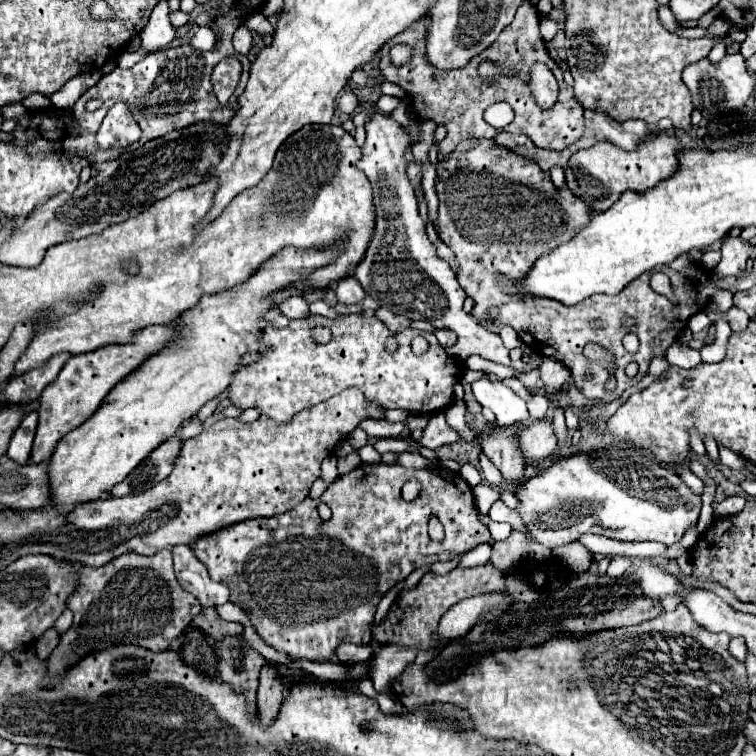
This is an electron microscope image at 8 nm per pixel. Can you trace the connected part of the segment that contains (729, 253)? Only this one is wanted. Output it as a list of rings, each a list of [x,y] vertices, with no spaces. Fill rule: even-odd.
[[[724,238],[722,242],[722,260],[720,264],[712,270],[716,278],[726,278],[726,276],[740,276],[746,268],[746,262],[750,258],[750,244],[742,242],[740,238]]]

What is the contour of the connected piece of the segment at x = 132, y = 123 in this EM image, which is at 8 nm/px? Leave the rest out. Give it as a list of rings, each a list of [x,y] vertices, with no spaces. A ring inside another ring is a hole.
[[[114,104],[106,118],[100,124],[100,130],[96,134],[98,146],[102,150],[108,148],[126,148],[130,144],[134,144],[140,138],[140,128],[130,112],[128,104]]]

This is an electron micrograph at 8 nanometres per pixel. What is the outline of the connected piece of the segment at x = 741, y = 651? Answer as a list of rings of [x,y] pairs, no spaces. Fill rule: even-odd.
[[[732,638],[730,644],[728,644],[728,652],[730,652],[738,662],[744,662],[744,658],[746,658],[744,640],[742,640],[742,638]]]

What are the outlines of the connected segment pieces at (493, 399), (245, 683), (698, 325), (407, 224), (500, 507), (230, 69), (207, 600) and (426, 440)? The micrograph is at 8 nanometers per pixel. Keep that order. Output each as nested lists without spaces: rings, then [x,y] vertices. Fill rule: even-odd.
[[[496,376],[474,382],[472,392],[482,406],[490,408],[496,414],[498,426],[510,426],[510,428],[514,424],[528,426],[530,414],[528,414],[526,402],[520,396],[516,396],[510,388],[500,384]]]
[[[228,636],[218,642],[218,672],[220,678],[234,688],[234,692],[246,698],[250,716],[256,712],[256,690],[258,690],[258,672],[264,666],[264,658],[252,650],[242,636]]]
[[[696,312],[696,314],[690,318],[688,328],[690,328],[692,332],[700,332],[700,330],[708,328],[710,324],[712,324],[712,322],[710,322],[710,318],[708,318],[708,314],[706,314],[706,312]]]
[[[376,104],[366,108],[370,120],[366,122],[366,142],[362,146],[362,160],[358,168],[368,176],[374,188],[376,204],[376,230],[370,248],[362,262],[358,264],[354,278],[362,284],[366,294],[380,302],[380,306],[390,312],[402,314],[410,320],[430,322],[434,328],[448,328],[458,334],[458,358],[466,360],[472,354],[512,366],[508,348],[502,344],[500,336],[486,330],[474,316],[462,310],[466,300],[448,262],[436,256],[436,248],[426,236],[424,220],[418,214],[414,190],[406,178],[404,150],[410,146],[410,138],[402,126],[398,126],[388,114],[382,114]]]
[[[496,500],[496,502],[492,504],[488,516],[492,516],[492,520],[496,520],[496,522],[508,522],[514,530],[526,532],[526,524],[522,524],[522,518],[518,516],[518,512],[506,508],[506,504],[504,504],[502,500]]]
[[[226,58],[214,68],[211,82],[214,94],[222,106],[226,106],[226,102],[234,94],[240,74],[242,74],[242,66],[236,58]]]
[[[184,544],[174,546],[172,554],[174,554],[174,570],[180,586],[186,592],[194,594],[204,608],[220,606],[228,602],[228,596],[230,596],[228,586],[222,582],[214,582],[208,576],[206,566],[194,556],[194,550],[190,546],[184,546]]]
[[[436,412],[436,414],[430,418],[428,426],[424,428],[424,434],[422,434],[420,444],[426,446],[426,448],[430,448],[430,450],[436,450],[436,448],[440,448],[440,446],[444,446],[444,444],[456,442],[460,436],[448,436],[448,430],[450,430],[450,428],[448,428],[448,424],[446,424],[446,420],[444,420],[444,412]]]

